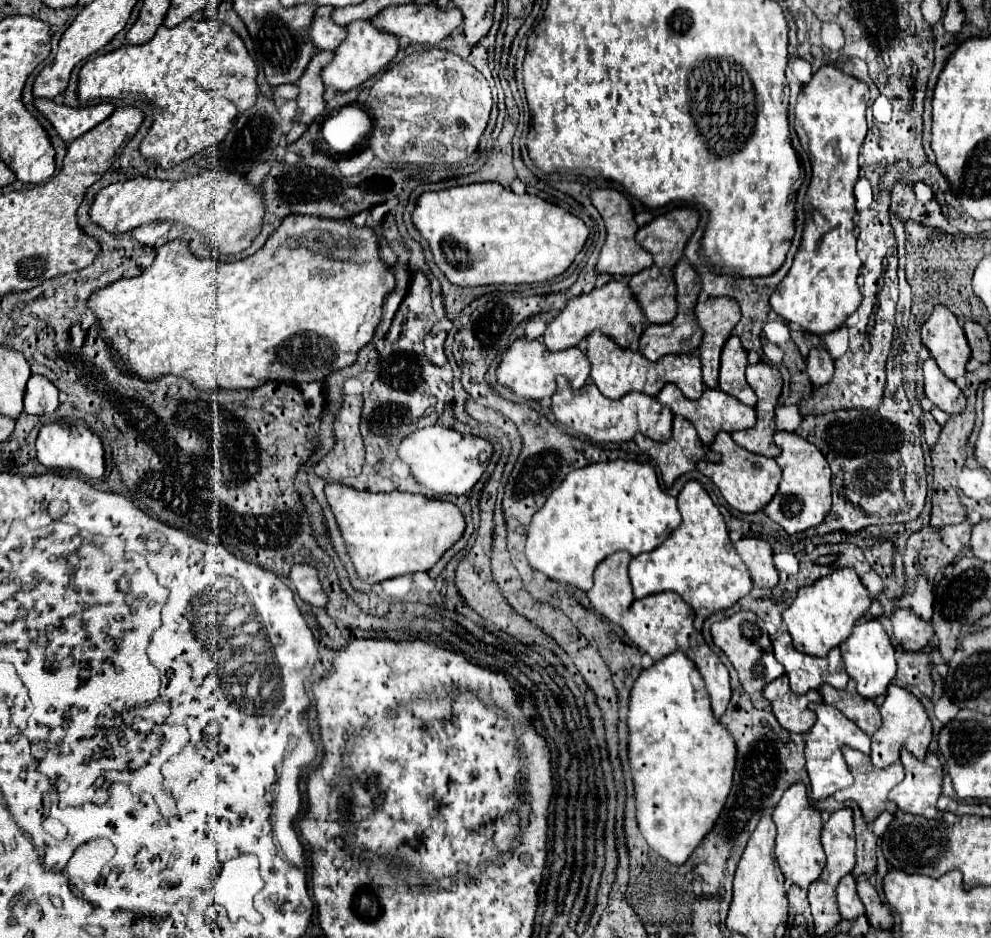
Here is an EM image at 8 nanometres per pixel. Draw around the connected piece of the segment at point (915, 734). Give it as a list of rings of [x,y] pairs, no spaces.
[[[891,684],[887,688],[887,696],[885,696],[885,702],[881,704],[881,728],[871,736],[871,762],[879,768],[885,768],[893,762],[899,760],[899,750],[901,748],[907,748],[915,758],[923,760],[925,758],[925,752],[927,752],[927,746],[931,742],[931,720],[927,718],[927,712],[923,708],[923,704],[907,690]]]

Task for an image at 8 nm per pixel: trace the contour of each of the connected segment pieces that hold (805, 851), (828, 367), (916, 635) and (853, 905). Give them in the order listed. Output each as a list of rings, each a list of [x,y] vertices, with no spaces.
[[[795,784],[793,788],[785,790],[779,804],[773,810],[773,822],[777,826],[777,840],[775,840],[775,858],[777,864],[791,884],[799,888],[807,888],[811,882],[815,882],[825,866],[825,854],[819,842],[821,834],[821,812],[813,808],[813,804],[807,798],[805,786]]]
[[[813,348],[809,352],[807,374],[809,374],[809,380],[811,380],[813,388],[819,388],[819,386],[829,384],[829,380],[833,378],[833,360],[827,354],[825,348],[821,348],[821,350],[815,350]]]
[[[909,608],[895,610],[891,614],[891,626],[893,626],[893,642],[903,650],[921,650],[933,636],[931,624],[923,622]]]
[[[847,874],[845,878],[841,878],[837,890],[835,890],[835,898],[837,898],[837,906],[841,912],[841,918],[845,920],[855,920],[857,916],[865,914],[863,902],[857,896],[855,890],[855,878],[851,874]]]

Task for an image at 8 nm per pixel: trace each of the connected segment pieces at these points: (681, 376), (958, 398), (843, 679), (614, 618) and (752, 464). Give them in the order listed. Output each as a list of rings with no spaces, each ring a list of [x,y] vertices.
[[[599,330],[589,334],[585,340],[587,340],[585,354],[591,362],[591,380],[607,398],[615,400],[633,390],[643,392],[647,396],[655,396],[669,382],[679,386],[679,390],[689,400],[697,400],[703,394],[705,386],[701,380],[701,362],[699,362],[699,356],[695,354],[671,354],[671,356],[659,358],[657,362],[649,362],[637,350],[629,350],[629,348],[621,350],[619,346],[615,346],[611,338],[601,334]]]
[[[927,358],[923,362],[923,378],[925,378],[925,396],[931,400],[931,404],[939,406],[949,414],[957,414],[965,408],[963,392],[955,386],[953,380],[949,380],[939,370],[933,358]]]
[[[785,630],[775,632],[771,636],[771,642],[775,658],[785,666],[785,674],[789,676],[789,684],[795,694],[805,694],[813,688],[817,690],[821,684],[831,684],[833,688],[847,686],[849,676],[845,672],[839,648],[833,648],[825,658],[801,654],[793,648],[791,638]]]
[[[627,552],[613,554],[605,558],[595,570],[593,578],[593,588],[587,592],[591,606],[609,622],[621,626],[629,640],[645,654],[651,656],[651,660],[661,660],[663,656],[681,650],[687,654],[691,662],[695,662],[697,670],[701,672],[701,678],[705,682],[705,688],[711,696],[711,708],[715,718],[721,718],[725,712],[729,698],[731,698],[731,688],[729,688],[729,672],[719,660],[719,656],[705,644],[703,636],[693,630],[693,610],[683,602],[683,598],[675,592],[665,592],[665,594],[655,594],[647,596],[641,600],[635,600],[631,594],[631,582],[627,576],[627,564],[631,556]]]
[[[721,432],[717,434],[717,438],[713,440],[713,444],[709,446],[713,452],[721,454],[721,462],[713,464],[713,462],[697,462],[697,470],[711,478],[713,484],[719,488],[721,496],[725,498],[725,502],[739,510],[739,512],[745,512],[745,514],[753,514],[753,512],[759,512],[761,508],[765,508],[773,494],[777,492],[777,484],[781,480],[781,468],[777,466],[777,462],[773,458],[767,458],[767,456],[757,456],[753,452],[747,452],[745,448],[737,446],[733,440],[731,440],[731,434],[727,432]]]

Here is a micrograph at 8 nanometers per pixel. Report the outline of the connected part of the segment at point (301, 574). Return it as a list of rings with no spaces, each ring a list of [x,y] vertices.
[[[293,566],[289,580],[293,582],[299,598],[311,606],[325,606],[327,596],[321,588],[321,582],[317,578],[317,570],[313,566]]]

